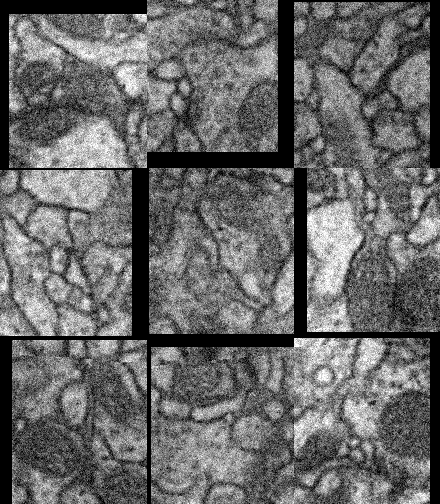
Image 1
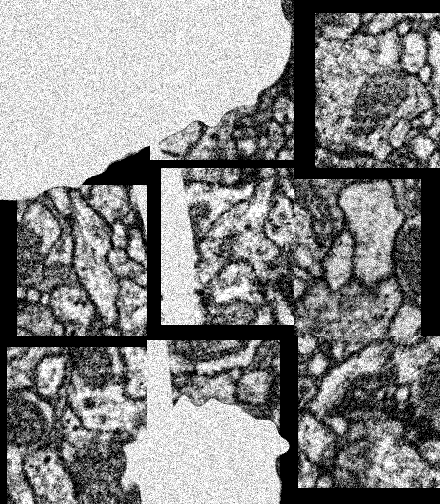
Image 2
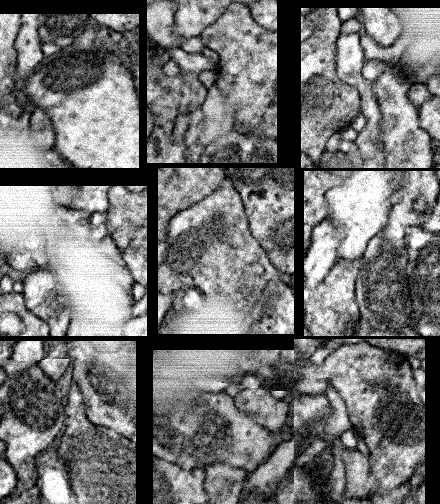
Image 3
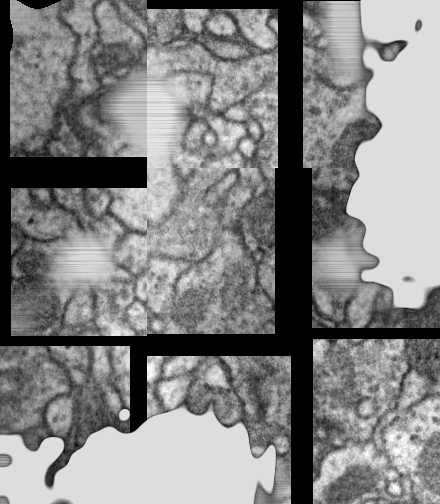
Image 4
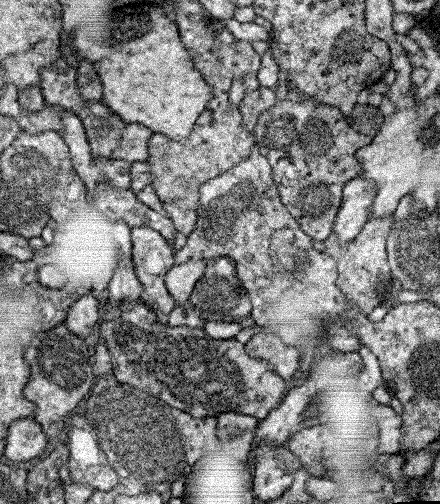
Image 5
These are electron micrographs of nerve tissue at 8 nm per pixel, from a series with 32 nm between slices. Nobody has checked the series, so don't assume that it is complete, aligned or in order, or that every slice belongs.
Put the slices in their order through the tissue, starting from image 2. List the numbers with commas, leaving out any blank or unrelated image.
2, 1, 4, 3, 5

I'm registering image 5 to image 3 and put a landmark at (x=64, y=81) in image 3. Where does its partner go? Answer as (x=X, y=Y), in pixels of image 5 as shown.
(x=109, y=35)

